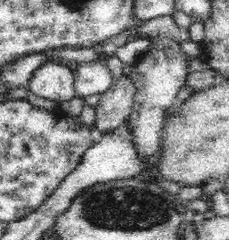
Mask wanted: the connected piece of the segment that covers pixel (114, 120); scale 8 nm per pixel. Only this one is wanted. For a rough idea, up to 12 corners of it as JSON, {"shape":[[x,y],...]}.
{"shape":[[114,77],[95,107],[95,134],[127,122],[136,88]]}

